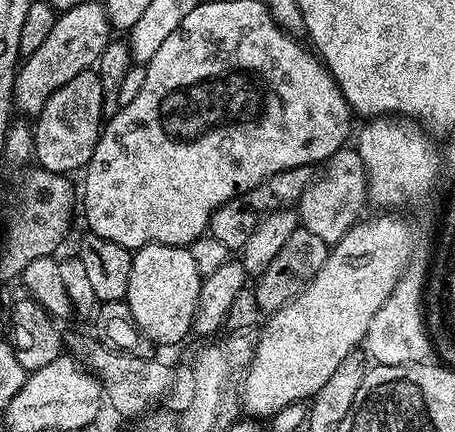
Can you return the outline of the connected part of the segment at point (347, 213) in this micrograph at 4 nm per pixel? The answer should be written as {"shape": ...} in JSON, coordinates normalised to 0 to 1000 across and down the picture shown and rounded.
{"shape":[[[765,336],[727,359],[710,380],[708,394],[712,398],[705,405],[701,398],[688,412],[686,426],[659,458],[655,472],[659,523],[708,549],[712,563],[736,567],[802,495],[800,470],[811,468],[809,394],[800,387],[796,363]]]}

